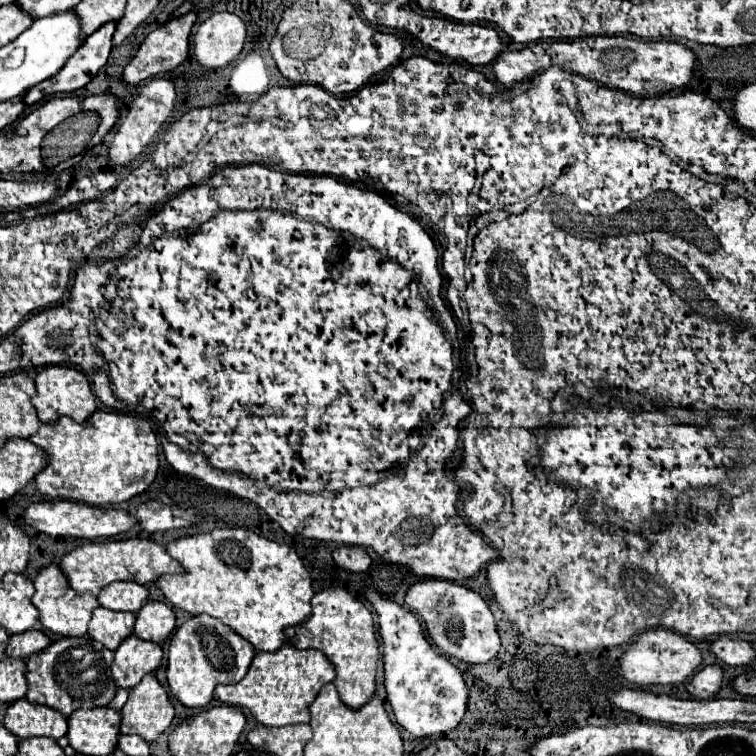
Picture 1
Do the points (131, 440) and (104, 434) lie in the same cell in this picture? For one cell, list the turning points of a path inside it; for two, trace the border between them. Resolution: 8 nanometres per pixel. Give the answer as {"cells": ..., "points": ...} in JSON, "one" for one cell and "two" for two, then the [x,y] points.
{"cells":"one","points":[[131,439],[116,439]]}

